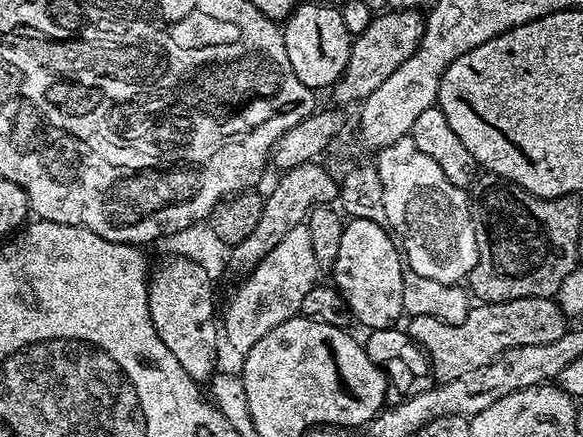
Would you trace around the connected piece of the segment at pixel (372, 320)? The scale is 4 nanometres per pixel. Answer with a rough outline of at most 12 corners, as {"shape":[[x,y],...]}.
{"shape":[[349,219],[331,268],[365,329],[403,315],[403,255],[370,219]]}

